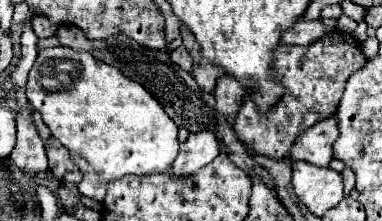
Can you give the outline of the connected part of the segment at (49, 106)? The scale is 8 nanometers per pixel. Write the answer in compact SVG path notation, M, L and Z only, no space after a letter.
M66 46L46 48L38 52L38 58L28 74L26 96L30 104L42 114L42 120L48 124L52 136L70 152L70 158L82 172L78 190L84 196L92 196L98 202L106 196L106 184L118 180L126 174L148 176L166 172L180 152L178 126L164 112L162 104L142 88L142 84L126 78L118 68L104 64L90 56L90 52L78 52Z

